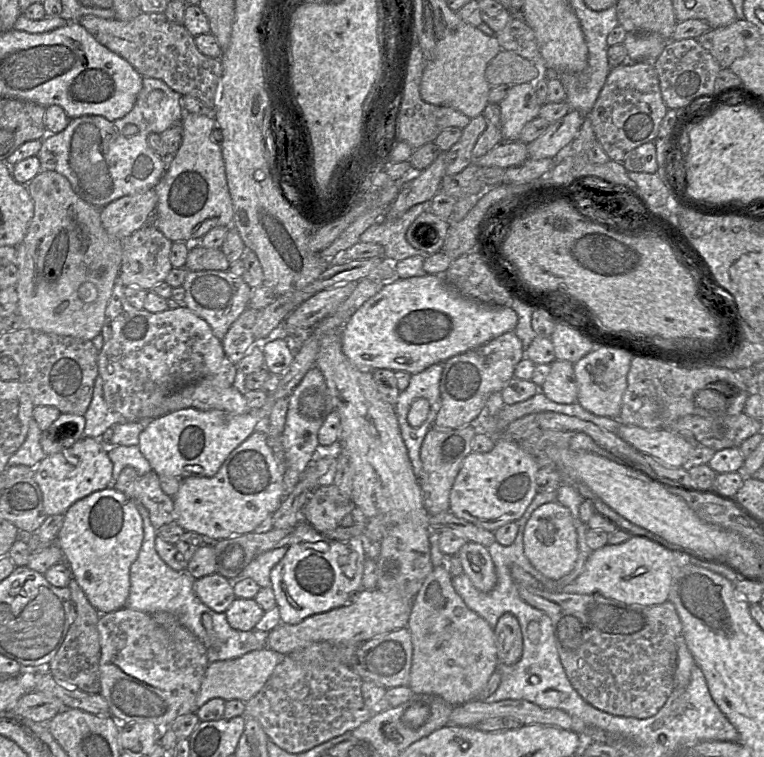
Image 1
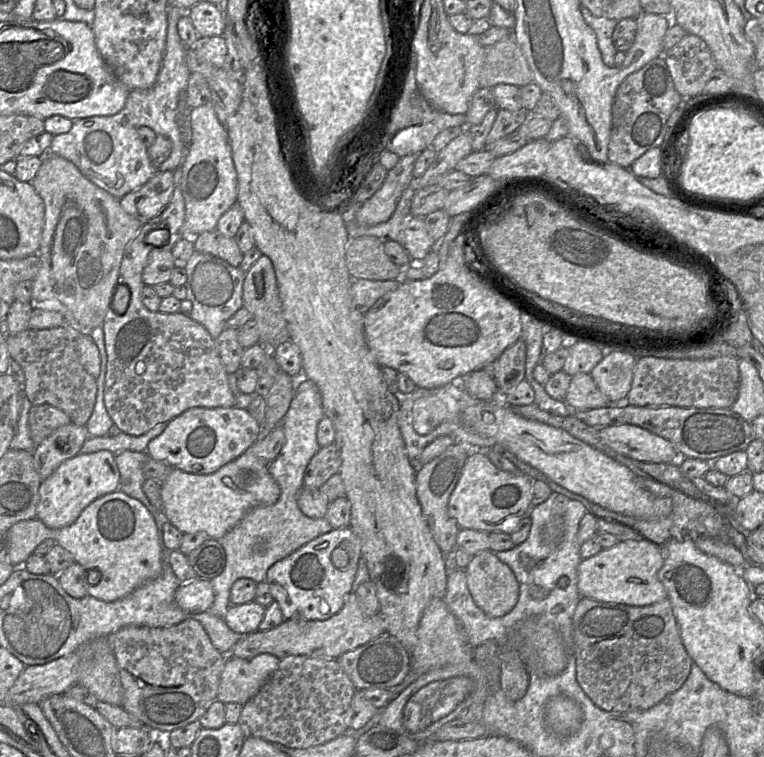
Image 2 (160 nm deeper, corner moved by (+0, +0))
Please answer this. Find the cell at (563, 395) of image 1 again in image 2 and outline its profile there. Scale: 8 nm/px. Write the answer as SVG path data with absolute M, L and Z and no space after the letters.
M577 373L571 377L564 401L572 410L589 410L611 405L610 399L600 391L590 373Z

